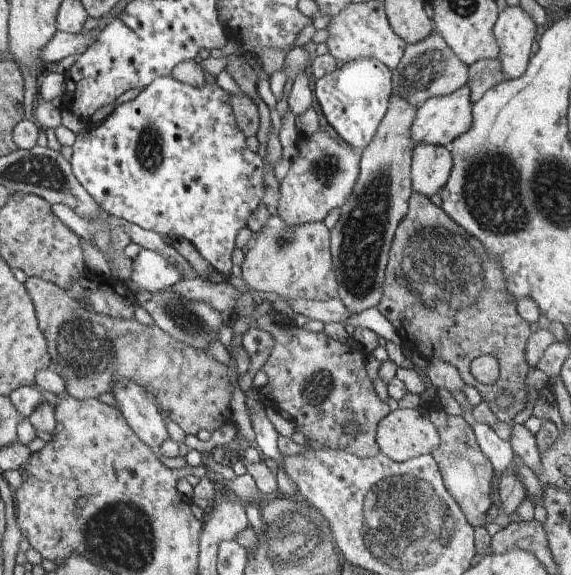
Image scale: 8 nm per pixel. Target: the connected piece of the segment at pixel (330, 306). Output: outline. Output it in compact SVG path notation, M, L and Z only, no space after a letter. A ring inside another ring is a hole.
M337 296L325 301L313 301L308 299L284 300L294 313L302 314L306 318L319 320L322 323L344 322L349 312L343 307Z

